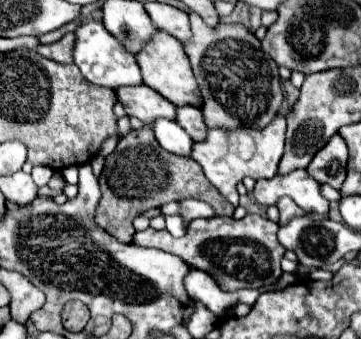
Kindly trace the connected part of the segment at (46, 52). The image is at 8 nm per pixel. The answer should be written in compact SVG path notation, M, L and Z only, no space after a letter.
M67 32L61 40L57 40L53 44L39 44L37 52L55 62L69 64L69 62L73 62L73 40L75 40L75 34Z

